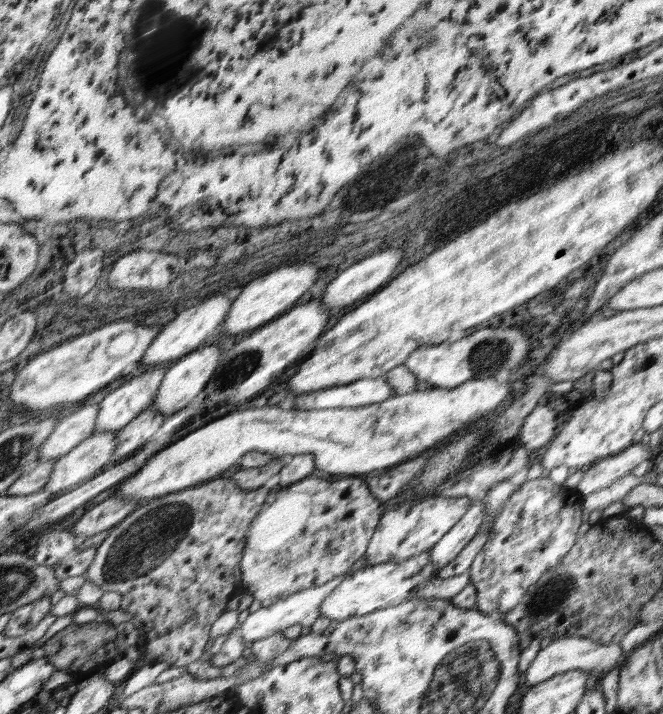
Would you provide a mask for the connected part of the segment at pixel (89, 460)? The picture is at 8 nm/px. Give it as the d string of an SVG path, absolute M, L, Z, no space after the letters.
M117 431L92 433L77 444L68 454L57 458L43 490L55 494L55 498L88 482L110 466L111 454L117 443Z

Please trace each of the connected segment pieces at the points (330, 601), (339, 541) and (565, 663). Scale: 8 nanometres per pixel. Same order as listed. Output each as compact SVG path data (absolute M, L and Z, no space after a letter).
M430 551L398 562L394 560L370 568L366 566L363 569L351 572L342 579L341 584L335 586L334 590L319 604L319 613L332 620L346 620L356 616L369 615L371 612L390 605L400 604L407 599L407 596L409 598L413 592L438 579L438 570L440 568L433 564Z
M304 478L291 486L269 494L260 512L252 520L247 534L244 556L240 570L240 585L246 586L243 593L260 600L263 607L285 600L300 590L326 584L348 572L353 564L363 558L369 540L380 525L381 516L387 511L382 500L378 500L369 486L360 478L342 478L336 482L326 482L320 478Z
M565 636L562 637L562 640L548 638L545 639L544 647L546 647L546 650L539 650L530 667L523 674L526 676L524 684L528 687L538 685L552 678L552 676L577 669L586 672L596 671L600 675L608 674L608 672L612 671L612 668L620 664L618 660L624 654L619 645L601 644L591 638L579 636Z

